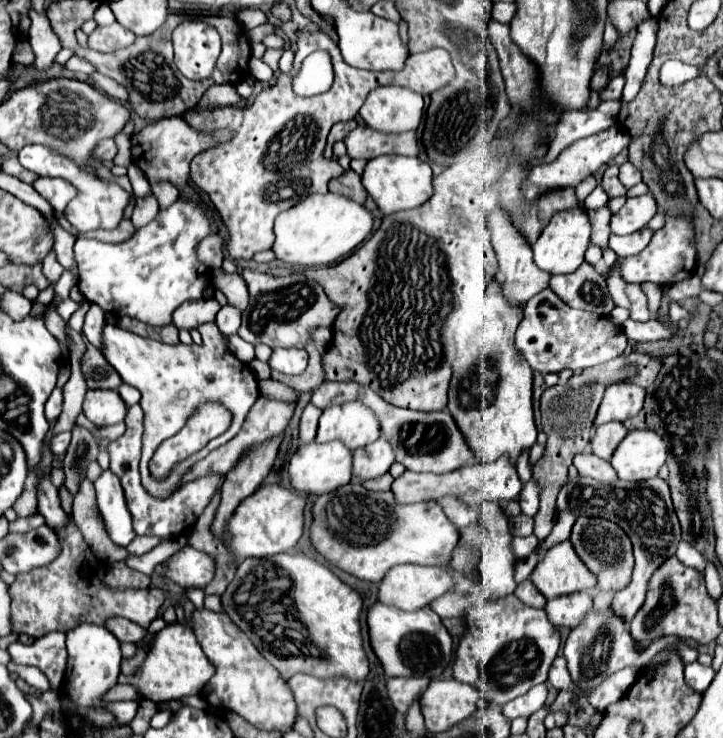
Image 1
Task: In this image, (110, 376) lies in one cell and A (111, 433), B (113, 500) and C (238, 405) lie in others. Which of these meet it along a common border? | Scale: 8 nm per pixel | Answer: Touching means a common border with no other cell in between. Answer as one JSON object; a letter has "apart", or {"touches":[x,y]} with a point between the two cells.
{"A":"apart","B":"apart","C":{"touches":[112,366]}}

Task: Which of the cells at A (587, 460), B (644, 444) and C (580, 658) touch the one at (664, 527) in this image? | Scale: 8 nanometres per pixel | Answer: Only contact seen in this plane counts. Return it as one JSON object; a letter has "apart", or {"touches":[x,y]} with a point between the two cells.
{"A":{"touches":[597,480]},"B":{"touches":[637,481]},"C":{"touches":[617,616]}}

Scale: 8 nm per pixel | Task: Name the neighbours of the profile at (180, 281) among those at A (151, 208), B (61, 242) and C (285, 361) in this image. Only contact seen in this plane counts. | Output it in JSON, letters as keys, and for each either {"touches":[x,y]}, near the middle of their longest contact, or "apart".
{"A":{"touches":[150,221]},"B":{"touches":[73,251]},"C":"apart"}

